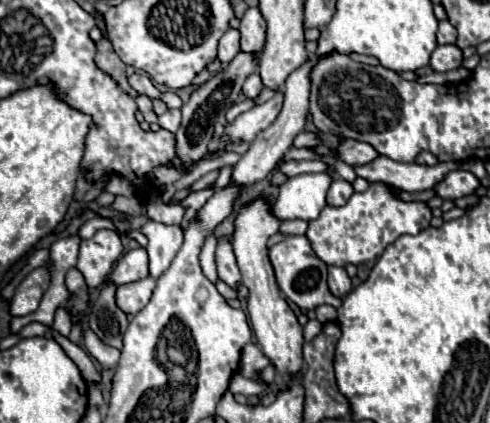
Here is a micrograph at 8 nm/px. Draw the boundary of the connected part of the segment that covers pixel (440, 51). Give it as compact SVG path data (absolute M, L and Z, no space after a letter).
M446 44L446 46L438 46L432 52L430 66L436 72L448 72L448 70L456 70L462 64L462 60L464 60L462 50L456 44Z

